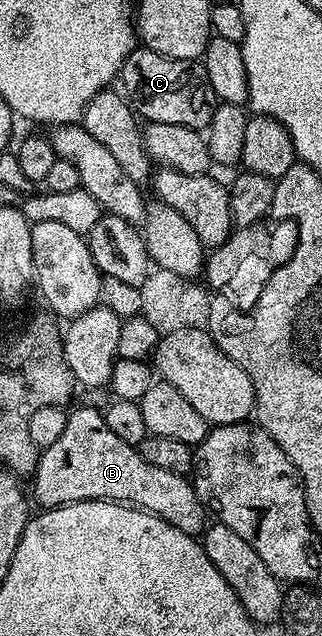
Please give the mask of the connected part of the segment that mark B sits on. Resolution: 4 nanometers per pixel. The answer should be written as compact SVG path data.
M92 406L78 407L65 420L60 435L48 447L43 447L31 482L31 497L34 502L36 497L40 508L65 506L68 502L119 502L147 510L166 520L166 524L174 524L174 528L193 536L203 535L206 529L204 504L191 481L183 474L146 464L139 449L126 444L126 440L118 440L106 428L103 413Z

